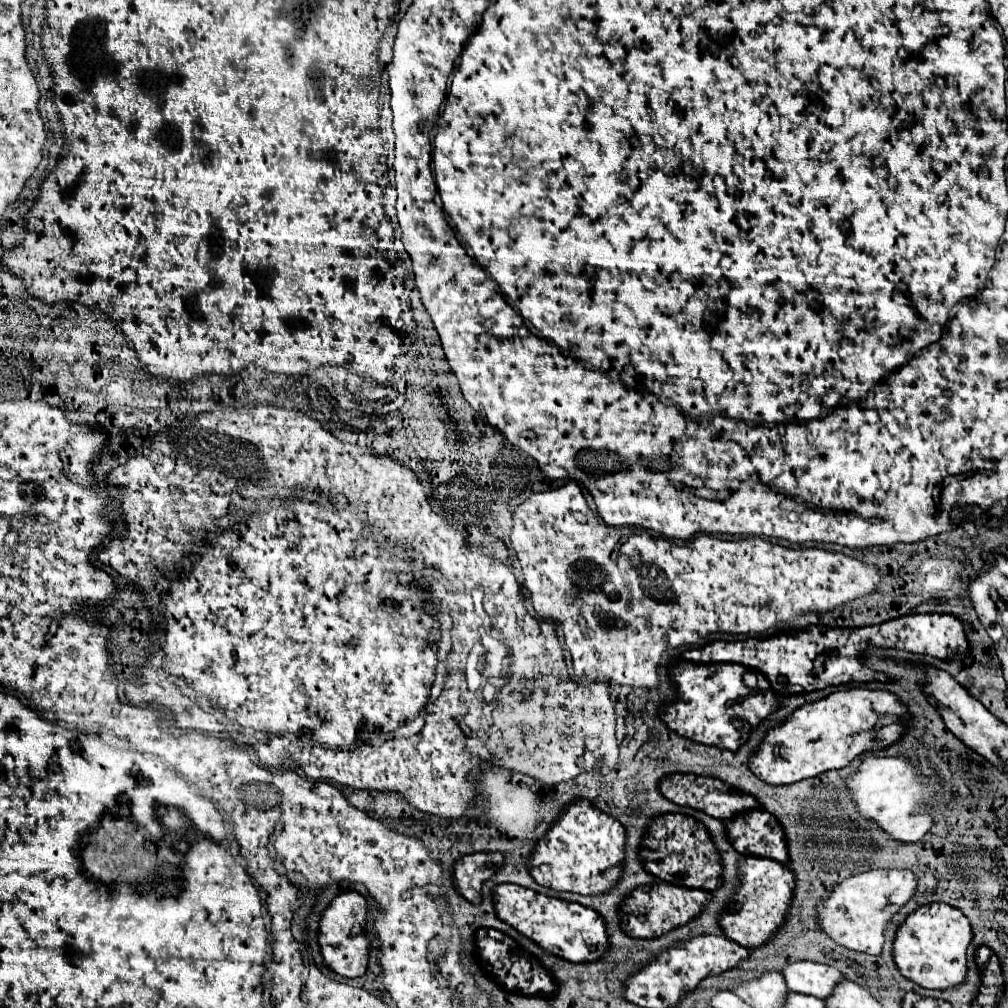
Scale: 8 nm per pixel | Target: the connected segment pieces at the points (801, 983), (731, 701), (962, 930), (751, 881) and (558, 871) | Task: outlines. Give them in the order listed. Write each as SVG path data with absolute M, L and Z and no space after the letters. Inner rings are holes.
M812 961L790 963L780 973L784 975L790 991L812 995L822 1001L826 1001L834 993L834 987L838 987L838 983L846 979L838 969Z
M682 661L670 671L674 683L678 685L680 699L662 709L660 717L666 725L692 741L714 745L728 751L738 751L740 745L746 743L750 733L764 721L764 717L776 713L780 709L780 701L772 691L766 675L758 675L750 667L738 663L714 665L714 663L694 663ZM752 673L756 677L754 687L746 687L744 677Z
M928 903L918 907L906 921L900 925L894 941L894 961L900 973L926 989L950 989L964 983L966 967L966 949L974 937L972 925L966 915L946 903Z
M744 857L740 861L740 881L742 885L734 897L736 903L720 915L720 927L728 939L750 949L766 943L766 939L782 927L786 911L790 911L790 895L794 895L794 873L772 859Z
M586 799L572 803L536 845L528 865L536 883L556 891L602 895L622 879L626 859L626 829L614 817L598 811Z

